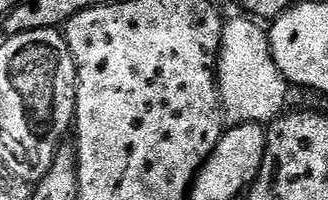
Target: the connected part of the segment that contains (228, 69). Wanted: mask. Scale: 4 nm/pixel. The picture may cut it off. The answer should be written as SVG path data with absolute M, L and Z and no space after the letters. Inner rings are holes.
M251 17L228 18L223 25L223 48L219 50L217 78L224 116L232 124L270 124L288 110L286 77L277 69L271 52L271 36L262 22Z

